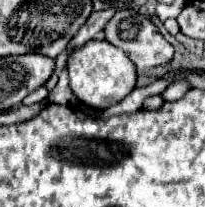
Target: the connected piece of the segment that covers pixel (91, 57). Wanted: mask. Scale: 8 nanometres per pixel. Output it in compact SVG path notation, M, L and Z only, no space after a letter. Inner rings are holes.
M89 41L81 49L75 49L69 57L69 75L73 95L87 107L101 111L125 99L137 81L137 71L129 57L121 49L115 49L115 45L107 45L107 41Z

